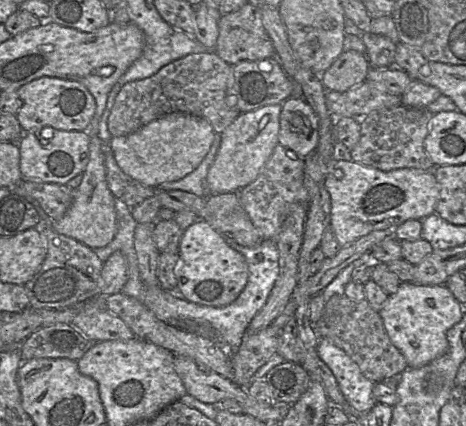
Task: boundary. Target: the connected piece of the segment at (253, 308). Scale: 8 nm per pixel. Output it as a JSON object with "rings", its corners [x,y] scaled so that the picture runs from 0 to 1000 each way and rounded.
{"rings":[[[247,465],[247,495],[251,509],[251,545],[242,563],[227,577],[200,585],[212,608],[223,617],[245,592],[260,592],[270,610],[273,657],[262,688],[303,707],[333,742],[354,758],[399,775],[416,775],[429,786],[451,784],[453,791],[500,833],[517,808],[539,751],[567,721],[588,674],[599,643],[599,589],[588,561],[564,561],[547,580],[528,580],[506,570],[498,559],[485,556],[487,573],[515,592],[532,620],[532,657],[513,695],[494,714],[479,721],[442,718],[397,704],[384,688],[371,692],[350,681],[341,669],[311,671],[300,653],[294,599],[288,580],[288,549],[294,521],[281,505],[262,465]]]}

